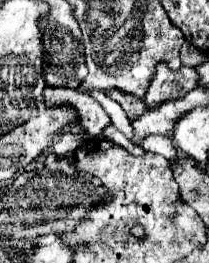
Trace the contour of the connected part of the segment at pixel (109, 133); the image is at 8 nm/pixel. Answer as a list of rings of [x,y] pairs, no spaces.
[[[112,124],[104,128],[100,135],[100,139],[101,138],[111,140],[120,146],[123,146],[129,153],[133,154],[134,156],[141,156],[145,153],[143,148],[136,146],[133,142],[128,140],[124,134],[116,129]]]

